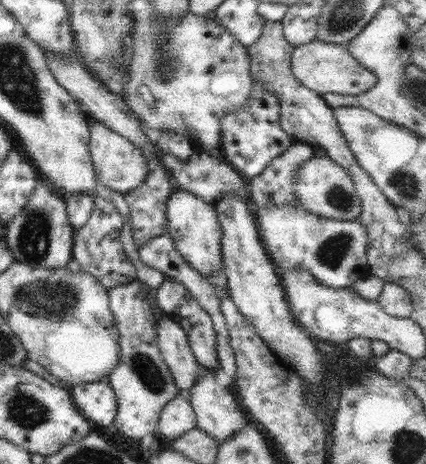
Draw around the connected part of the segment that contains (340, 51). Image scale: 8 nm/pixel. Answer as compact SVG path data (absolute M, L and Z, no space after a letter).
M318 39L297 46L291 56L291 73L295 79L316 93L333 95L359 95L376 84L376 77L364 68L348 51L345 45L322 42Z

